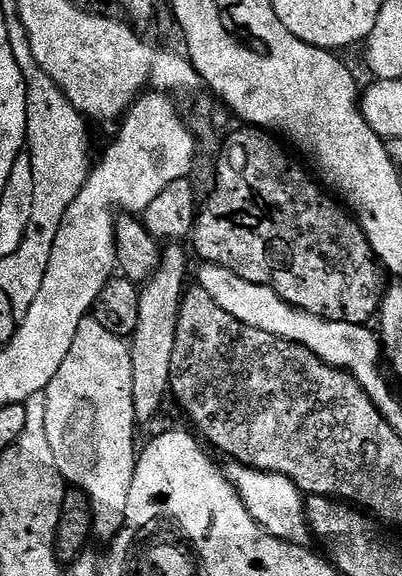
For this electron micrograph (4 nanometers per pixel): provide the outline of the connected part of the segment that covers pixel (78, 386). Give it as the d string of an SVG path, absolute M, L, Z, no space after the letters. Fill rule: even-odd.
M88 318L77 326L77 334L73 338L73 346L69 346L69 354L65 362L61 362L61 370L57 370L57 375L53 377L53 382L49 382L45 393L45 438L49 438L49 450L53 450L53 462L61 474L61 478L72 489L84 492L91 507L91 526L96 537L99 536L107 542L114 541L125 528L125 506L129 506L129 486L133 486L133 474L135 473L135 462L137 459L137 444L135 448L135 427L137 421L133 410L133 362L131 361L130 347L120 337L109 334L101 322L94 318Z

